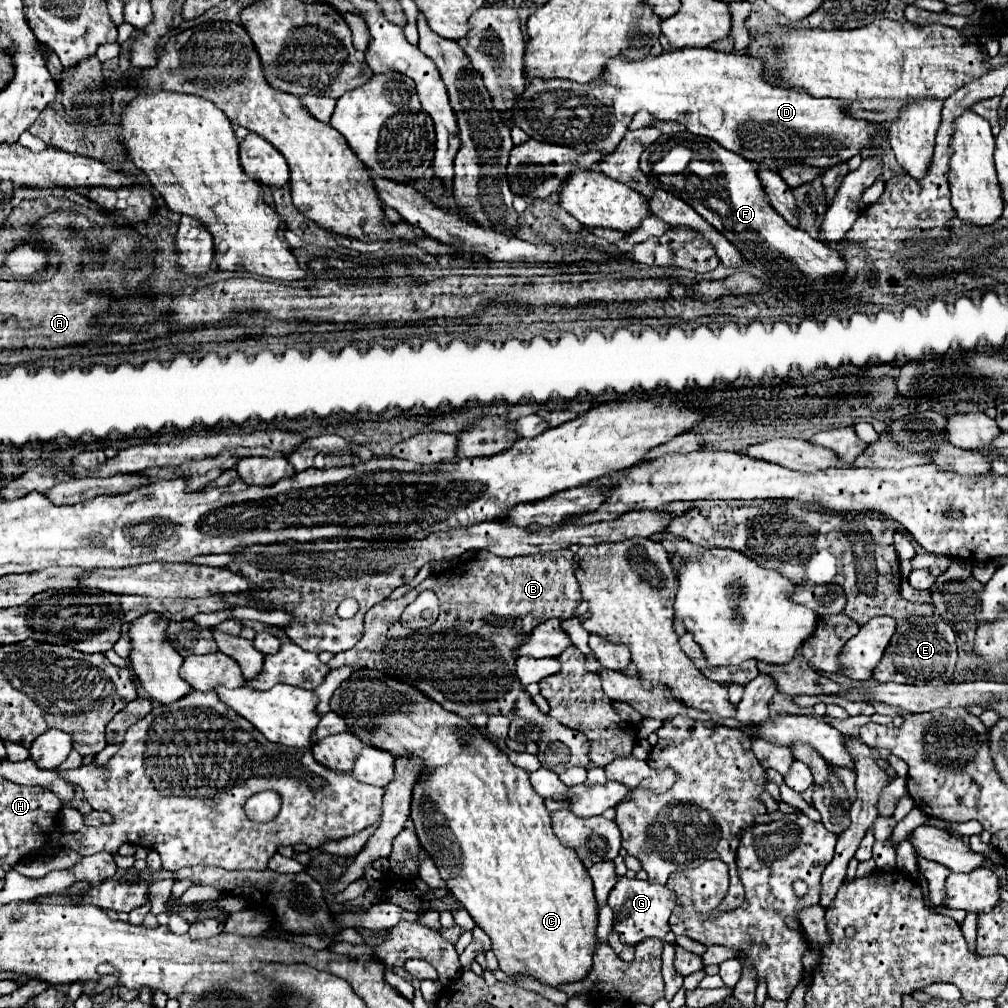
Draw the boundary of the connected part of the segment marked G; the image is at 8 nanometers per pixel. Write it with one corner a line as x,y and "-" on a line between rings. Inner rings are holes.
618,876
618,882
608,896
608,906
614,910
614,916
616,916
614,930
618,932
620,940
624,944
632,944
632,946
642,942
644,938
660,938
662,940
670,930
668,918
670,918
670,912
674,906
674,898
676,896
666,886
652,884
648,880

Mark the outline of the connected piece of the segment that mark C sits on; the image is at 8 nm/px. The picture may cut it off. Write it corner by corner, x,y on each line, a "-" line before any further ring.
356,670
350,678
346,678
340,688
336,690
336,694
330,700
332,712
336,712
338,716
342,716
348,724
348,732
352,732
356,738
360,738
364,744
390,752
394,754
394,758
402,758
402,756
412,756
412,758
420,758
424,762
424,768
414,784
414,792
412,792
412,804
410,804
410,820
414,822
416,834
420,844
424,846
424,850
430,854
430,858
436,862
440,876
446,880
448,890
454,894
454,898
468,910
468,914
474,918
476,926
480,926
492,940
492,952
496,954
498,962
500,962
500,970
504,970
508,976
512,974
530,974
538,980
542,980
544,984
550,986
558,986
562,982
576,982
582,980
590,968
592,968
592,954
594,954
594,938
596,938
596,926
598,926
598,906
592,894
592,880
588,878
588,872
584,868
584,864
580,862
580,858
576,856
576,852
568,846
564,846
554,830
552,830
552,820
550,820
550,812
544,806
544,798
540,794
536,794
536,790
530,784
528,772
514,766
508,760
508,754
504,750
500,750
478,726
470,724
466,718
452,714
448,710
444,710
438,702
432,702
424,692
416,690
416,686
408,686
406,682
388,678
388,674
380,674
378,670

